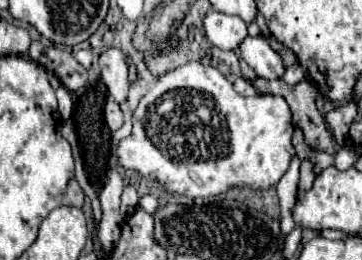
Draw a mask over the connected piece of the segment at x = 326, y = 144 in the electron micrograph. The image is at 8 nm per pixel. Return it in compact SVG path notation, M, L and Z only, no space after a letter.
M256 79L255 87L261 93L283 95L287 99L291 113L293 113L293 123L297 127L301 127L301 131L305 135L305 143L309 147L327 151L331 155L335 153L335 139L329 133L327 123L315 105L317 97L321 97L321 91L317 89L317 85L313 85L311 81L303 81L295 87L287 87L287 83L283 83L283 79L277 79L277 81Z

